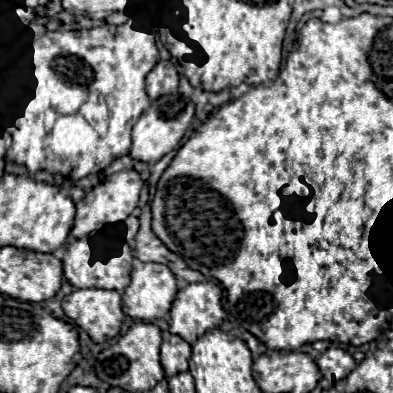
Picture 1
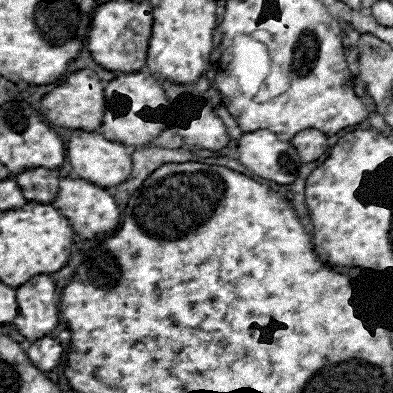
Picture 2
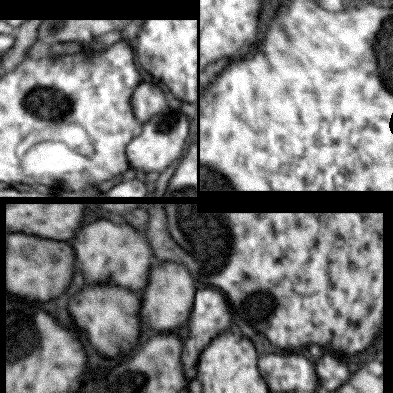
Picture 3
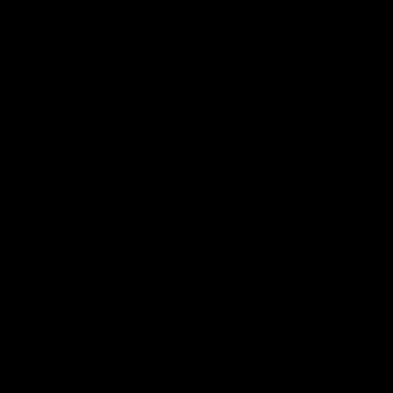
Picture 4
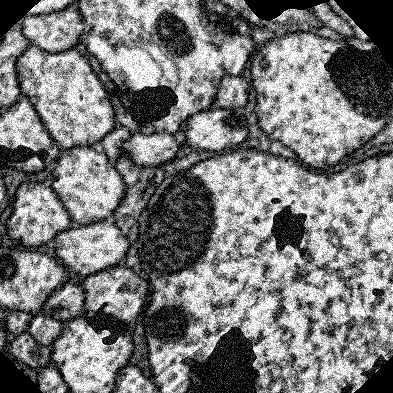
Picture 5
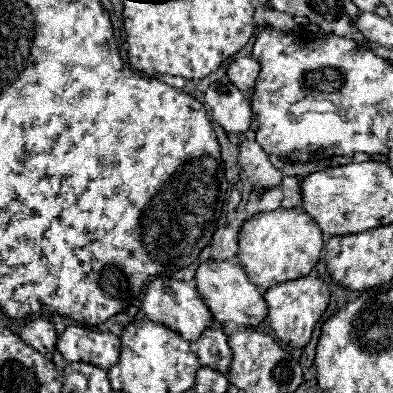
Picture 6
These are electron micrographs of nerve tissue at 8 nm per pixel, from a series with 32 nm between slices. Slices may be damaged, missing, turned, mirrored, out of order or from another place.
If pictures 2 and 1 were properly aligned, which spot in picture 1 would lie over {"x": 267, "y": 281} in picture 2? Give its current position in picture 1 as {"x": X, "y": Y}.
{"x": 291, "y": 133}

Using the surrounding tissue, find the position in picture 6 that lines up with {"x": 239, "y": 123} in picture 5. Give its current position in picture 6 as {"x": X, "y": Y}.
{"x": 217, "y": 88}

